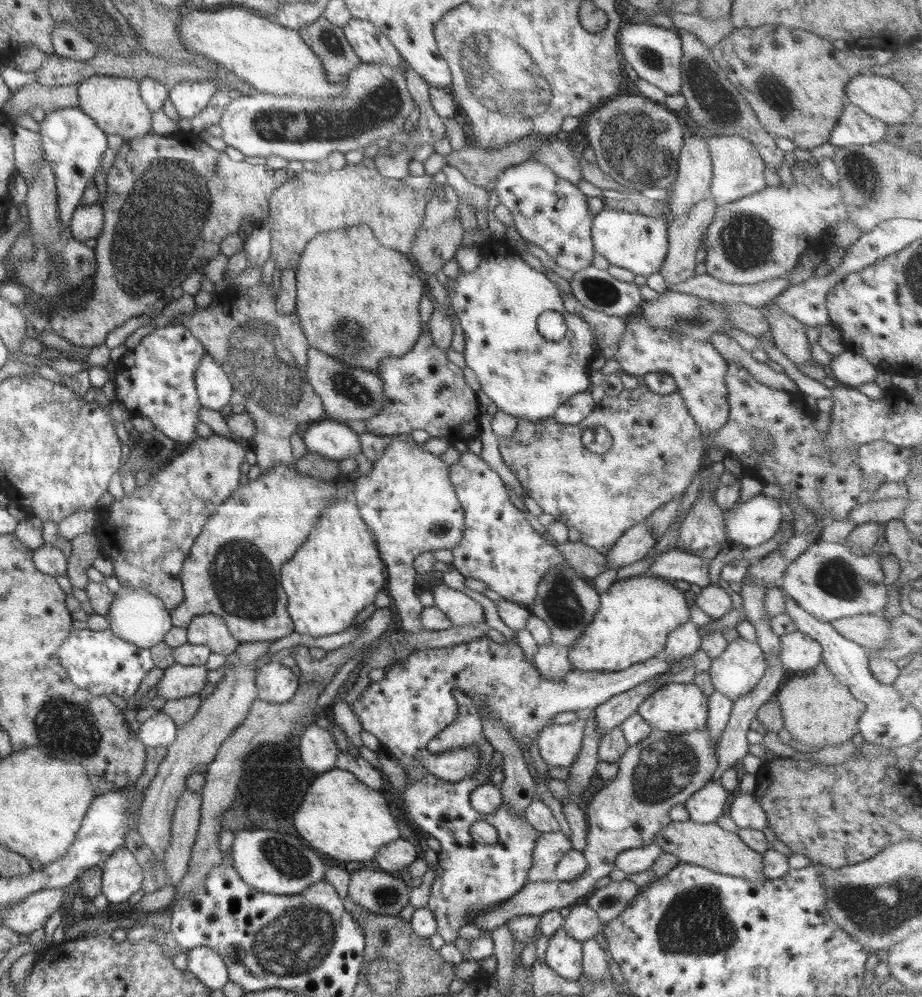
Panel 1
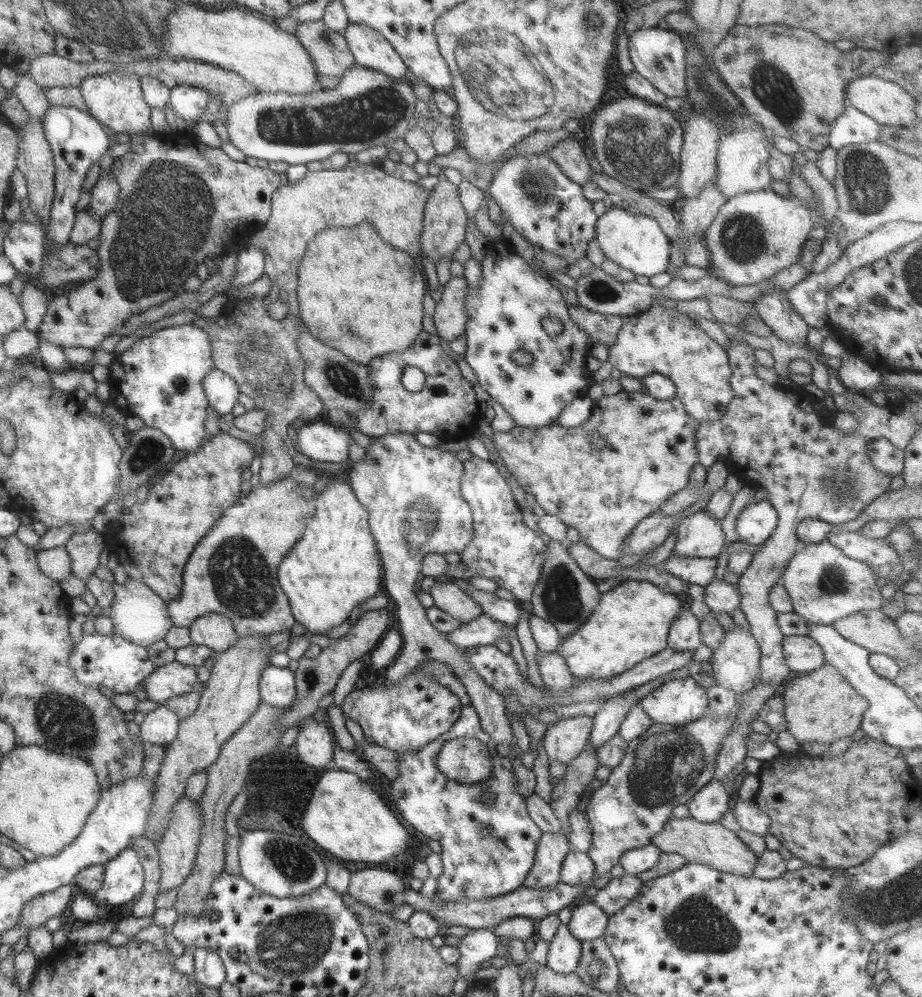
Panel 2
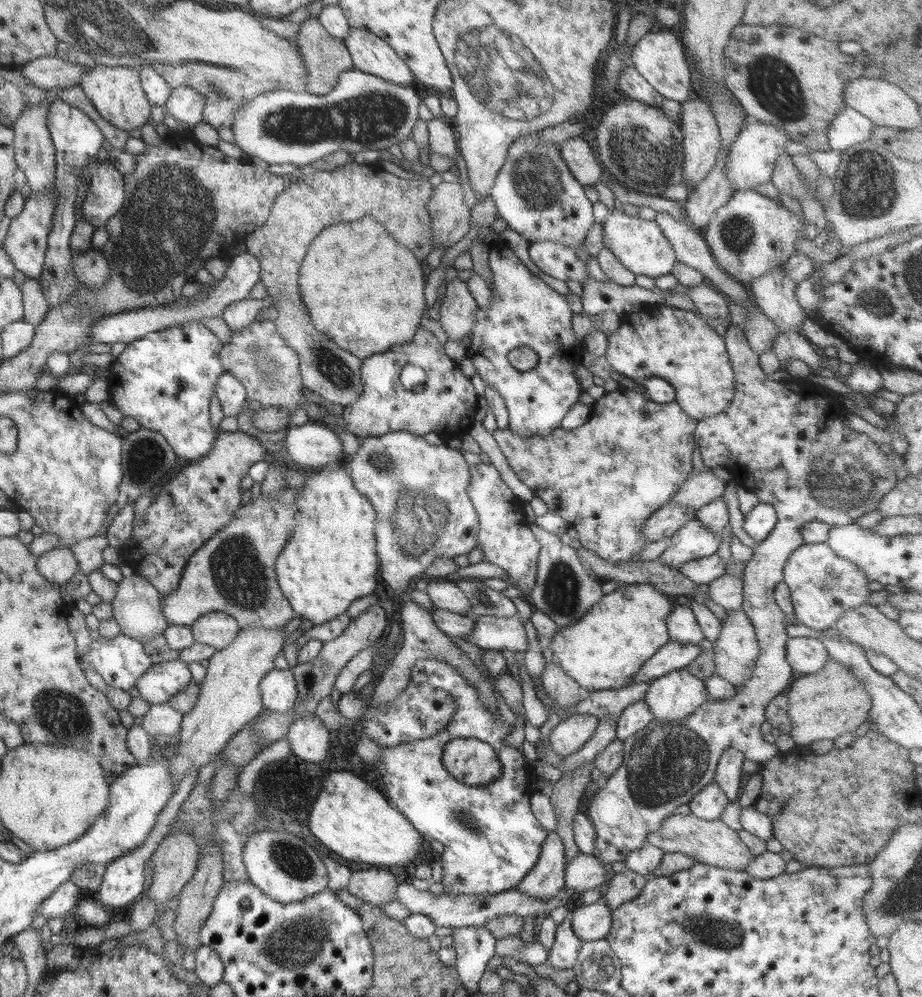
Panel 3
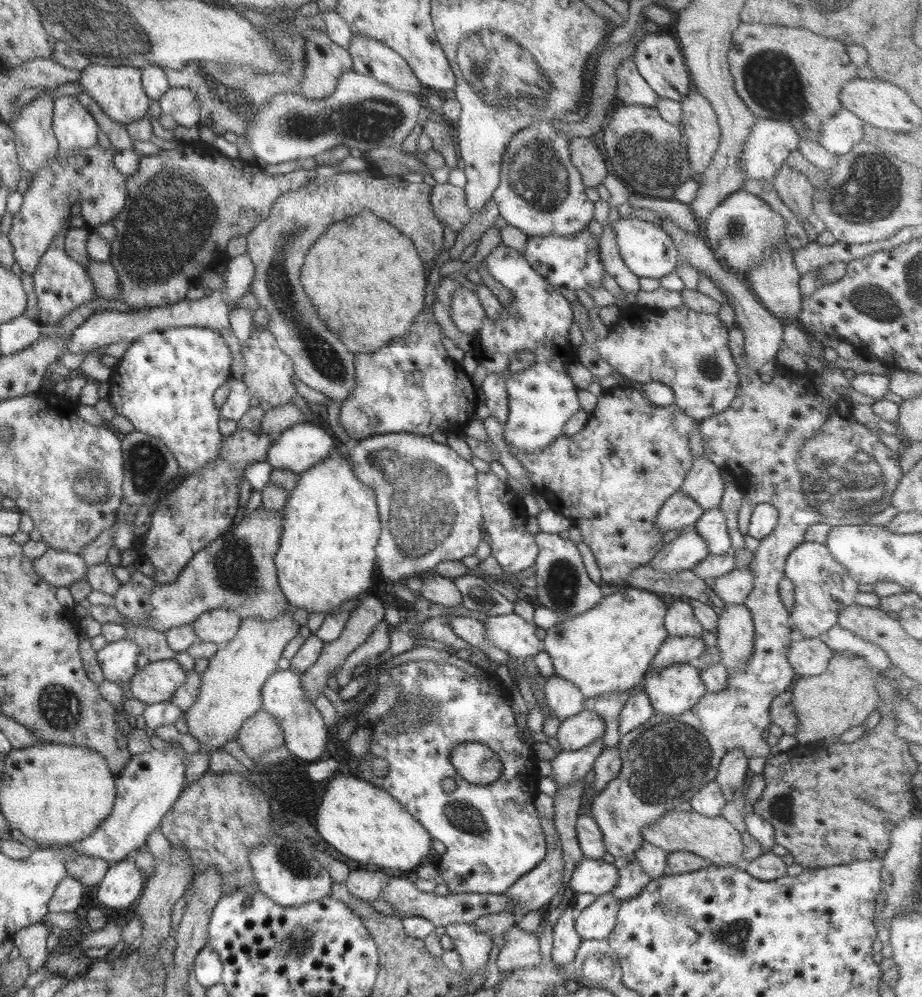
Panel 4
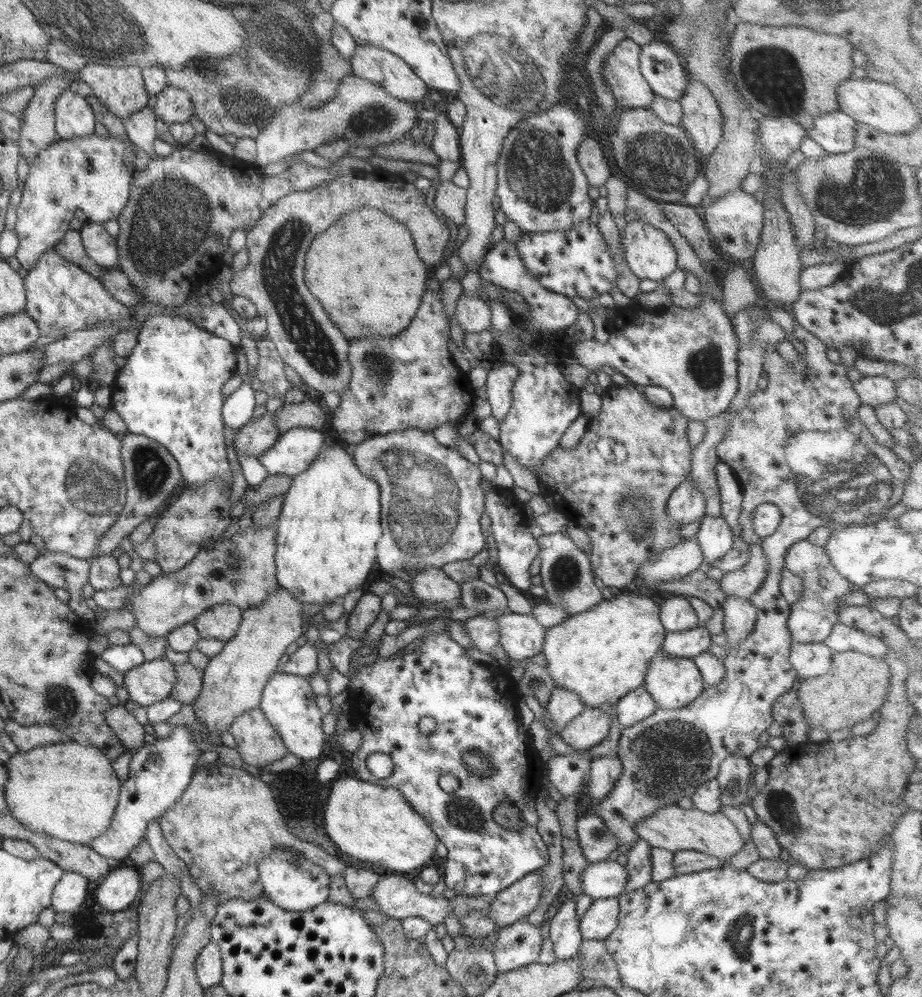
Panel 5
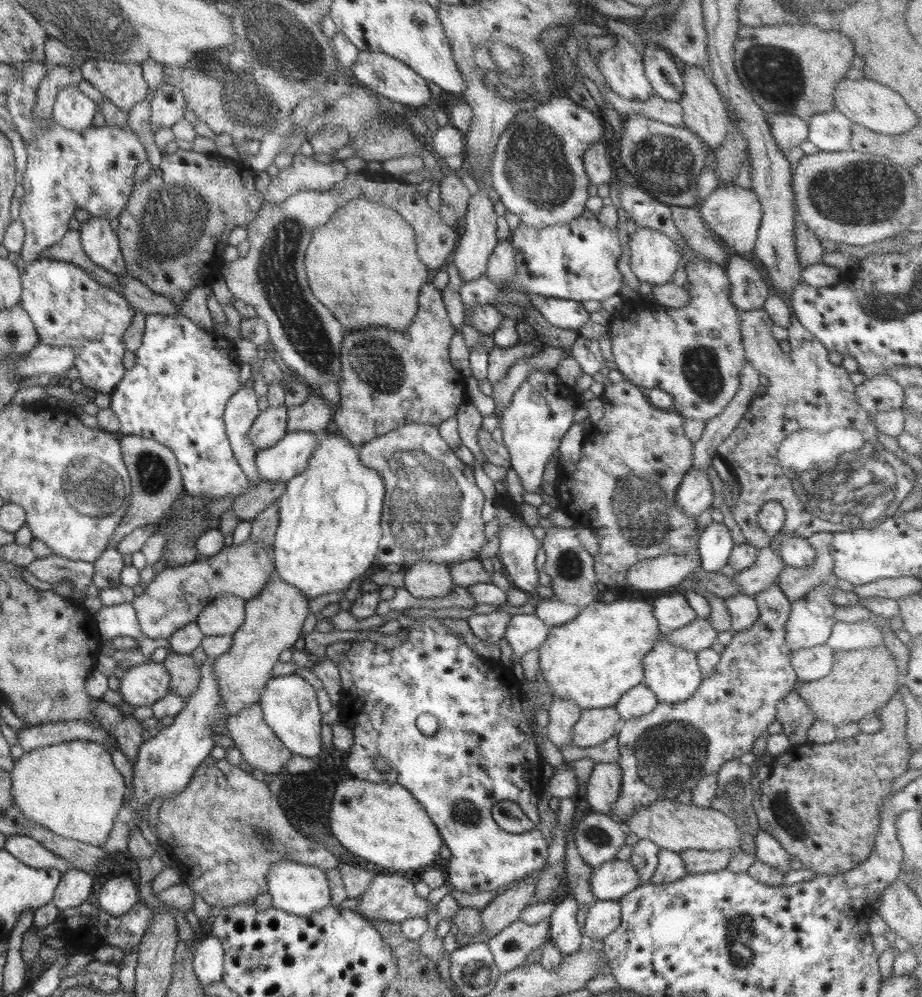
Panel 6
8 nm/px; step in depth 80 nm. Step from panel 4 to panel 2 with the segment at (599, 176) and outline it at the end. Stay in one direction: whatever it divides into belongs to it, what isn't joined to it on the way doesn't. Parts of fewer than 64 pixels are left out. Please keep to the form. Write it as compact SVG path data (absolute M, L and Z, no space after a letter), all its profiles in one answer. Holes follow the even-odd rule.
M566 138L557 142L547 152L560 170L576 184L586 184L594 177L594 171L586 159L584 147L576 139Z

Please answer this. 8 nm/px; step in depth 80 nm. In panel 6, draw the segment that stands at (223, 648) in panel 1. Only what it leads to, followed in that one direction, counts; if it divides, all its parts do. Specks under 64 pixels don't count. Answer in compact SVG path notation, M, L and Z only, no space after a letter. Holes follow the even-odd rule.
M219 596L202 609L195 623L204 637L233 635L243 625L245 602L237 596Z

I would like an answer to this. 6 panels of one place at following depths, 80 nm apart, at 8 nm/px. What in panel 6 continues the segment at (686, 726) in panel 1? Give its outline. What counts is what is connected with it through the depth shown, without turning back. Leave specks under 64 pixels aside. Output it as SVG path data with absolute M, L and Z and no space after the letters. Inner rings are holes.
M661 631L658 641L654 643L654 649L646 653L642 664L644 667L644 682L658 699L659 703L676 704L683 700L688 700L698 690L700 683L704 677L697 663L697 653L682 649L672 640L666 639L667 631Z

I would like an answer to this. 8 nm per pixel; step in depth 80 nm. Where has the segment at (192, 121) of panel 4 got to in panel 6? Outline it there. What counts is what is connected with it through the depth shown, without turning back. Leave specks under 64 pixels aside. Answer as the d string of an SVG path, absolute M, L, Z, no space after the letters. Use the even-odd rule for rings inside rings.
M162 83L151 100L151 129L155 133L160 127L171 128L172 124L184 119L186 99L175 86Z

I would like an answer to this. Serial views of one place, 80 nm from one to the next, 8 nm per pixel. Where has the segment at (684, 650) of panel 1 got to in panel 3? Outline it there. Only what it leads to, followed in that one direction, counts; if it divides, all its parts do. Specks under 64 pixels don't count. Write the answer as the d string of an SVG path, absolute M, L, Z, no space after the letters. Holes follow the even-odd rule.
M678 602L673 608L666 622L669 640L674 643L699 645L704 640L704 634L693 610L682 602Z

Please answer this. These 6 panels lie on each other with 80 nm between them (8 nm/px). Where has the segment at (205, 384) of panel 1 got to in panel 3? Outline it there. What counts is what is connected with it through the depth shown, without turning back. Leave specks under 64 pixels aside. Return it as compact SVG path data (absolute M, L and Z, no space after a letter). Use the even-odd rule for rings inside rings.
M226 372L218 376L216 388L214 388L214 399L222 405L225 416L238 416L241 407L248 402L244 385Z

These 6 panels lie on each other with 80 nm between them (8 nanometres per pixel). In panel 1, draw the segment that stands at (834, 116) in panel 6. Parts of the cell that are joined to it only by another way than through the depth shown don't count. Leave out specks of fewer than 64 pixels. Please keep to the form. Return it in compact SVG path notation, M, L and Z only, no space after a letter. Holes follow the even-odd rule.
M852 102L844 105L842 114L832 129L829 141L837 148L850 144L872 144L887 139L888 125Z

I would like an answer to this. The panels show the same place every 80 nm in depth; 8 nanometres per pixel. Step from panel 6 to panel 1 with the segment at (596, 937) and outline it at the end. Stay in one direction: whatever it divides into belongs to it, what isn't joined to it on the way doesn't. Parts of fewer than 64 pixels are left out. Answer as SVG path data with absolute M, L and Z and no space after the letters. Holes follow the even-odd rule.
M579 905L571 908L563 927L568 936L584 942L594 939L601 925L602 921L596 911L587 905Z

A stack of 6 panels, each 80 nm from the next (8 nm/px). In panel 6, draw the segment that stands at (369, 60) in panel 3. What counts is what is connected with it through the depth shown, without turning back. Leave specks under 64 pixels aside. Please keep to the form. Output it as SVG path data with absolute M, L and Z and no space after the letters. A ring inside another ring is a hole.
M361 50L350 69L360 84L390 100L419 109L433 99L427 82L415 70L386 53Z

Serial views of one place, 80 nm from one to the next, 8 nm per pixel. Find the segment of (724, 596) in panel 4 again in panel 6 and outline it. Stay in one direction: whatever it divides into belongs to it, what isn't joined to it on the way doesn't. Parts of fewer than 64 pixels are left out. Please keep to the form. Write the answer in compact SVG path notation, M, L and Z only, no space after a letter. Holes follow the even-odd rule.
M772 547L757 550L755 563L746 570L733 576L733 582L740 587L741 593L753 597L766 588L777 584L780 571L785 564Z

